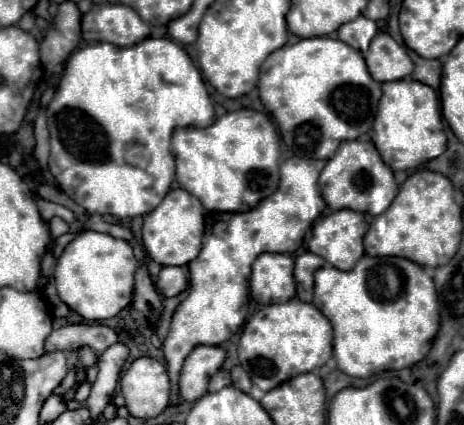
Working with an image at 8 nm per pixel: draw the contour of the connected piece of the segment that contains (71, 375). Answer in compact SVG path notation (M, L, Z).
M77 369L69 371L61 384L54 390L54 393L59 396L63 396L68 390L70 390L76 384Z

